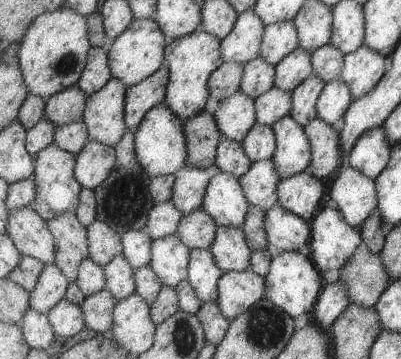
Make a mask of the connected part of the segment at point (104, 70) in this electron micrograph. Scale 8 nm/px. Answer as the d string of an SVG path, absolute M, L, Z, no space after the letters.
M92 46L87 67L83 70L78 86L88 95L95 95L113 79L108 56L108 48Z

